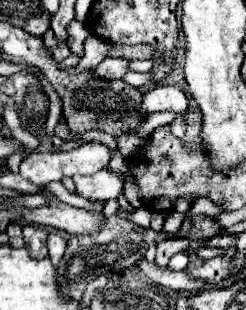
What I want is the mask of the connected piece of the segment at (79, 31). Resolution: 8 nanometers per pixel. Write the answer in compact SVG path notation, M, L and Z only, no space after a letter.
M72 21L70 25L68 25L68 47L70 47L70 51L74 53L74 55L78 55L78 57L82 57L82 45L84 45L84 39L90 35L90 31L88 31L88 27L84 25L84 23L80 23L80 21Z

